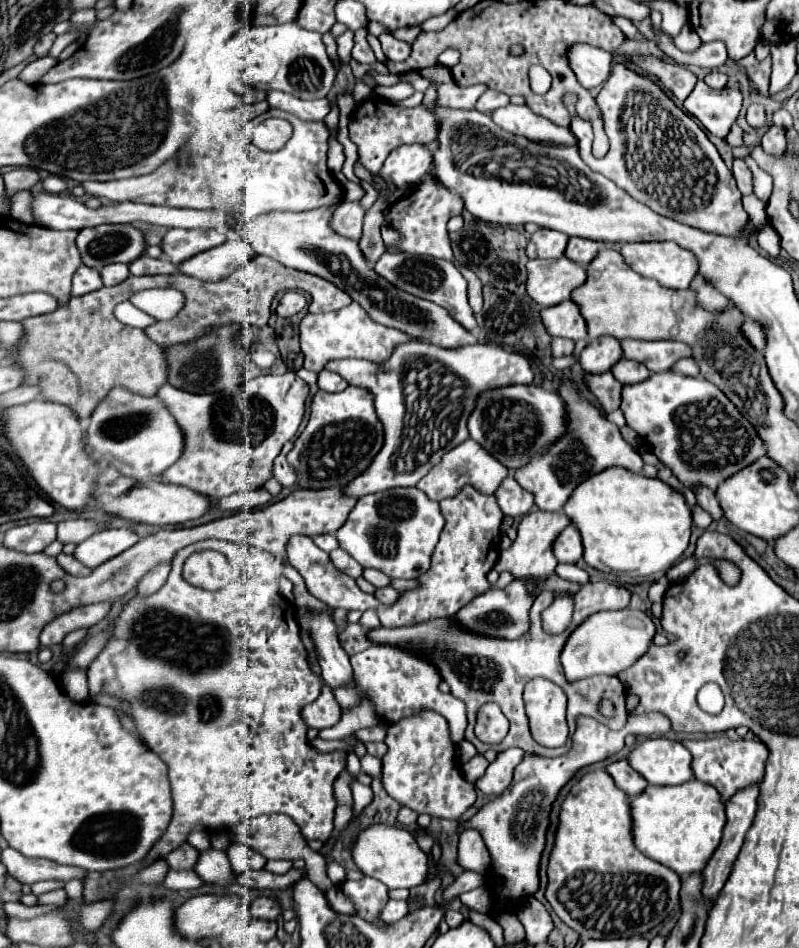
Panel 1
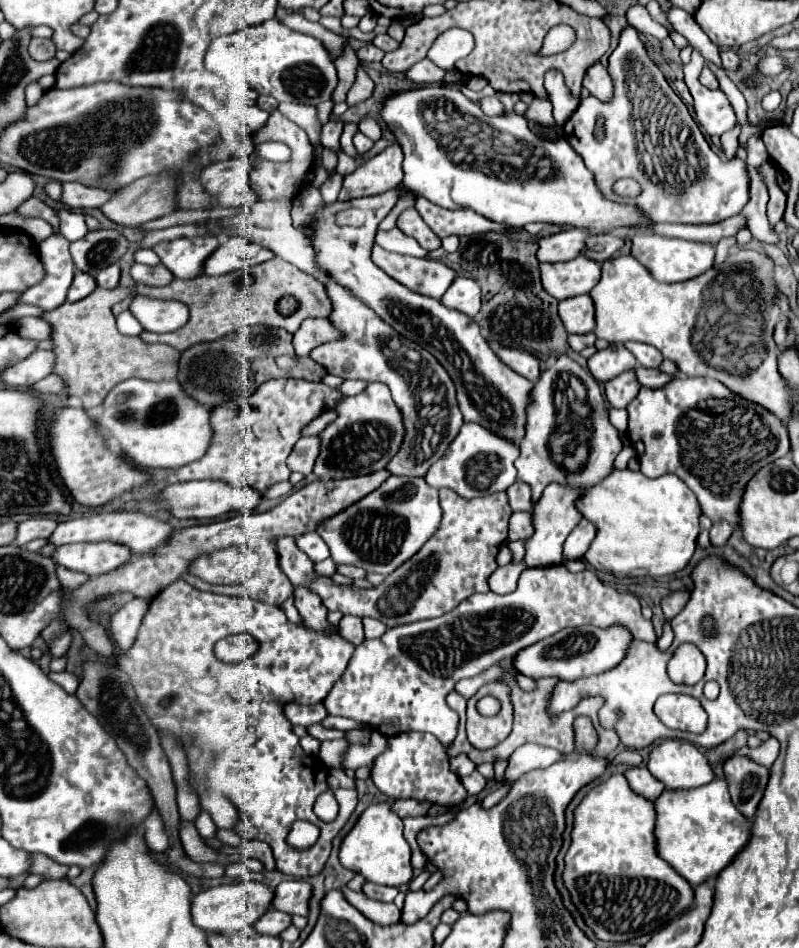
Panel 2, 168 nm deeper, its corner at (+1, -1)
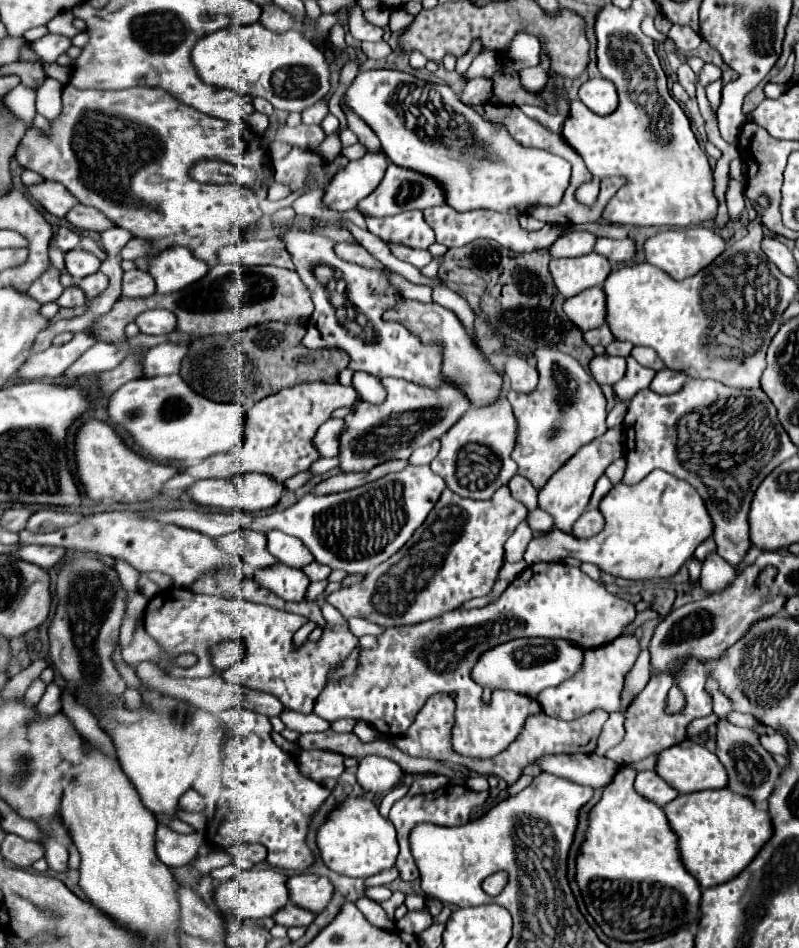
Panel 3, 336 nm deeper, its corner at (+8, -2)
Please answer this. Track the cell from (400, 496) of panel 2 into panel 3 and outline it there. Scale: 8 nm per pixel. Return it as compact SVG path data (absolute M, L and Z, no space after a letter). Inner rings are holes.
M408 466L396 474L388 474L376 482L346 492L306 494L282 512L260 516L240 512L238 518L240 524L250 530L268 532L268 528L280 528L282 532L300 538L312 552L314 560L328 564L332 570L368 574L410 540L438 502L444 488L444 480L440 480L430 466Z

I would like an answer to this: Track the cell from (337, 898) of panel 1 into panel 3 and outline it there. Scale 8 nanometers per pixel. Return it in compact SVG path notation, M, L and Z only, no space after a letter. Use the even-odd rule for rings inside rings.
M360 898L356 902L356 906L360 908L360 912L368 918L370 924L374 924L376 928L390 928L390 920L386 918L386 912L382 910L382 906L370 898Z

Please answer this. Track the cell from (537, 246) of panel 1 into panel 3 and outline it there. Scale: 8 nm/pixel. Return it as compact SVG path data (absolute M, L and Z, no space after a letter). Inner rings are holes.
M572 232L560 236L552 246L550 254L552 258L574 258L574 256L584 256L594 250L596 236L590 232Z

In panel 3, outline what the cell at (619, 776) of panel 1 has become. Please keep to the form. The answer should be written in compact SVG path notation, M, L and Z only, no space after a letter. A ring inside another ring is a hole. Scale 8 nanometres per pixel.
M638 772L636 790L644 798L656 802L658 806L666 806L668 802L672 802L678 796L678 792L666 780L662 780L656 772Z

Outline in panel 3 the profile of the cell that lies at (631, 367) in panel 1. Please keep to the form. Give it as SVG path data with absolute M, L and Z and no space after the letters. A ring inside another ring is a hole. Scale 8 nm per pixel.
M664 368L664 370L660 370L654 376L650 388L656 390L658 394L676 394L676 392L682 390L682 386L686 384L686 380L688 380L688 374L686 372Z

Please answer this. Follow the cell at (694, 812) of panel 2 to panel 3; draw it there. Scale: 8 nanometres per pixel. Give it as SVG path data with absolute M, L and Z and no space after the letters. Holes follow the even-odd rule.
M728 788L680 794L672 804L664 806L664 812L678 834L684 866L702 888L736 878L772 836L770 814L758 810L748 796L740 796Z

